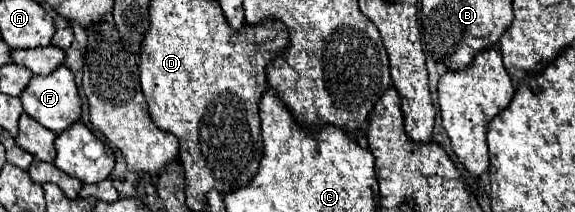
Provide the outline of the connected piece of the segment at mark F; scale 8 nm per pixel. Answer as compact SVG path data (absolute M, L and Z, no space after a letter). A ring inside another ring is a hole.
M59 66L49 76L33 76L29 86L21 94L21 102L23 102L25 112L33 120L37 120L39 124L43 124L45 128L57 134L81 118L81 98L75 86L75 76L67 66Z

